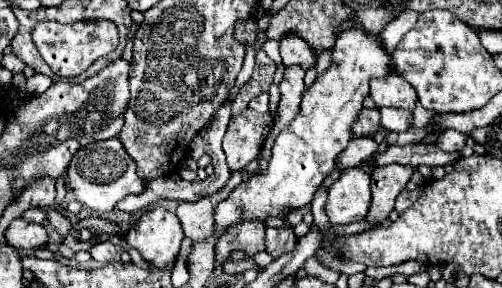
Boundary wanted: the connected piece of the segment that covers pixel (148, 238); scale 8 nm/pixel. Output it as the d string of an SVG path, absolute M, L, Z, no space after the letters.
M163 207L143 211L143 215L133 221L125 233L125 241L137 249L145 261L159 269L173 269L183 237L177 215Z

